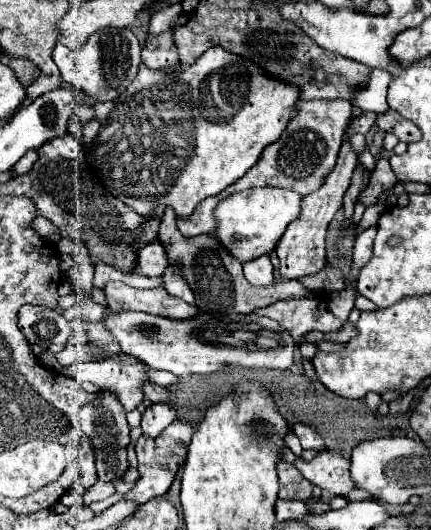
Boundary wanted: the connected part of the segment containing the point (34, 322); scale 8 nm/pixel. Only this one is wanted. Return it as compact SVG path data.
M35 305L19 309L19 329L29 343L37 343L43 349L51 343L65 343L71 337L71 323L61 313Z

